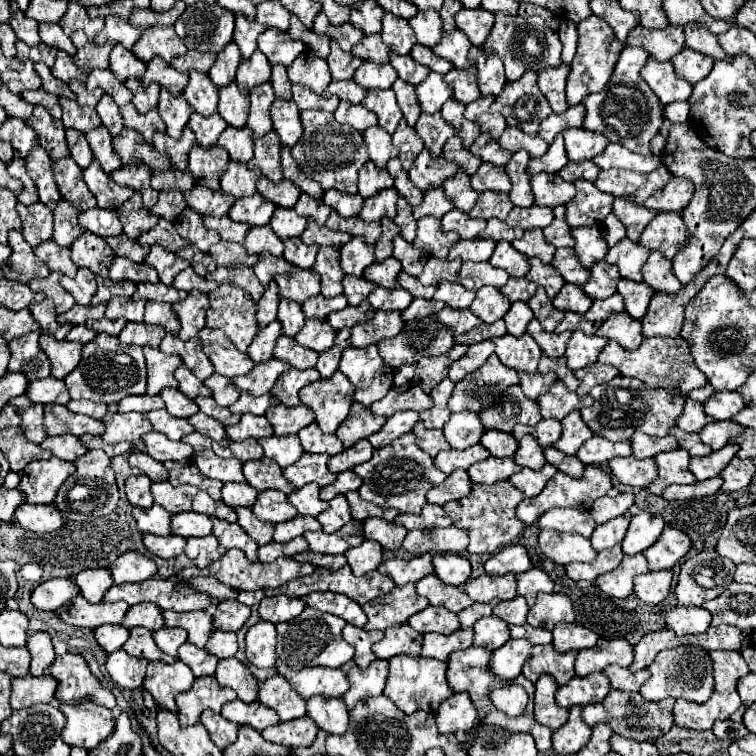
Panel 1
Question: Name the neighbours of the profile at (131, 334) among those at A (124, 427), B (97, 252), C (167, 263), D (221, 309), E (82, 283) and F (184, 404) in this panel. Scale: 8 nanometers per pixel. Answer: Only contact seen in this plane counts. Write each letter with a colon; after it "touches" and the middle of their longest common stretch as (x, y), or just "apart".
A: apart
B: apart
C: apart
D: apart
E: apart
F: apart

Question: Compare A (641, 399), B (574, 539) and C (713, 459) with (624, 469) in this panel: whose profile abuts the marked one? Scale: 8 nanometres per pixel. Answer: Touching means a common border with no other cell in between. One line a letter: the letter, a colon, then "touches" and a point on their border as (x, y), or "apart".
A: apart
B: apart
C: apart

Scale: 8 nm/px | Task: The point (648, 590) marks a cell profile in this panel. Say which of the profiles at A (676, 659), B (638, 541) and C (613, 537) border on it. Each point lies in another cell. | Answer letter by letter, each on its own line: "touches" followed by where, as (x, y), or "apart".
A: apart
B: apart
C: apart

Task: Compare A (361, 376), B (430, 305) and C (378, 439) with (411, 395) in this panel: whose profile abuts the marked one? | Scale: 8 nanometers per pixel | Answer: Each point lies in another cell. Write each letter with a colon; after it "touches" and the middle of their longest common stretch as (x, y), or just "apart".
A: touches (383, 397)
B: apart
C: touches (403, 410)

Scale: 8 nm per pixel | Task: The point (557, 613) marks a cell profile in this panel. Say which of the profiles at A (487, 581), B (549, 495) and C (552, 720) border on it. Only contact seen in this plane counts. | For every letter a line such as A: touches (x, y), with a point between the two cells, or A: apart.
A: apart
B: apart
C: apart

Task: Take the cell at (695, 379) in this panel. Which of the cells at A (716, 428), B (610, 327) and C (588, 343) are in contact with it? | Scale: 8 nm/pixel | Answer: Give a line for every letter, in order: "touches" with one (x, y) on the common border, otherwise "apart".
A: apart
B: touches (624, 346)
C: touches (601, 350)

